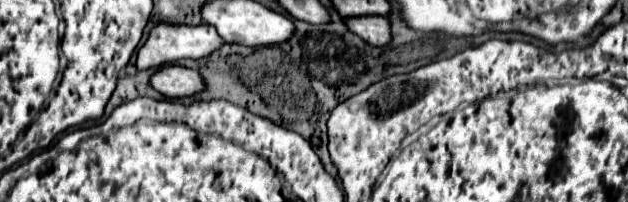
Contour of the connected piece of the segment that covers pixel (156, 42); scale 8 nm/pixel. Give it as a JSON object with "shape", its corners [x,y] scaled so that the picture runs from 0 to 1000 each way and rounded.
{"shape":[[[253,114],[240,144],[231,223],[221,243],[218,272],[218,342],[237,342],[253,332],[263,312],[275,312],[285,292],[320,292],[333,272],[336,252],[349,243],[355,223],[355,193],[346,173],[346,153],[336,124],[272,124],[272,114]]]}

